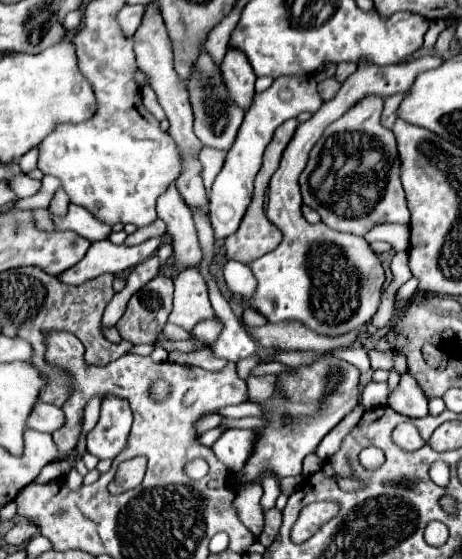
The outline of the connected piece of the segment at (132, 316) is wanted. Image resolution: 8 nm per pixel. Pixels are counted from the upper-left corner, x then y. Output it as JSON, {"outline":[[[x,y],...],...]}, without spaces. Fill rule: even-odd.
{"outline":[[[158,274],[130,298],[124,316],[116,324],[122,338],[134,344],[152,344],[172,312],[172,300],[172,278]]]}

